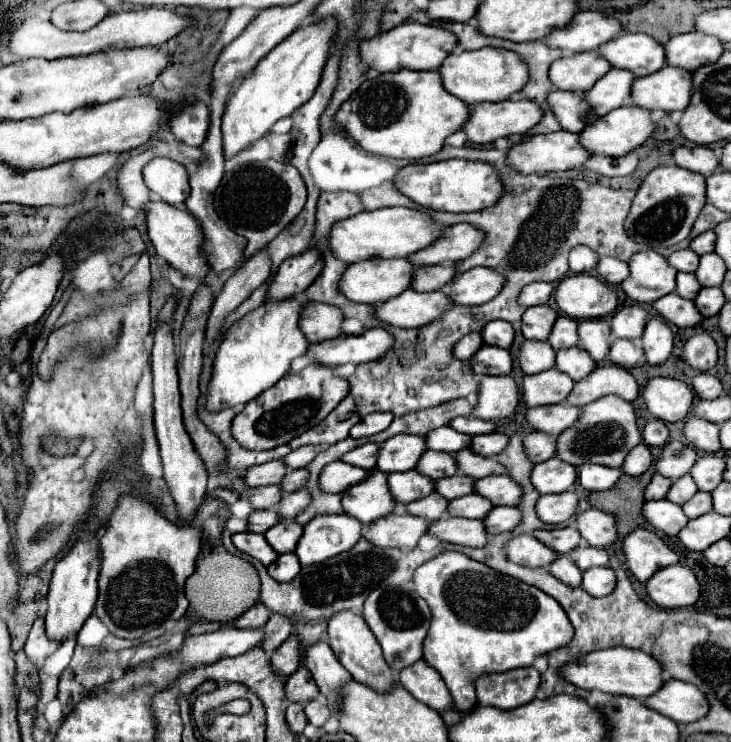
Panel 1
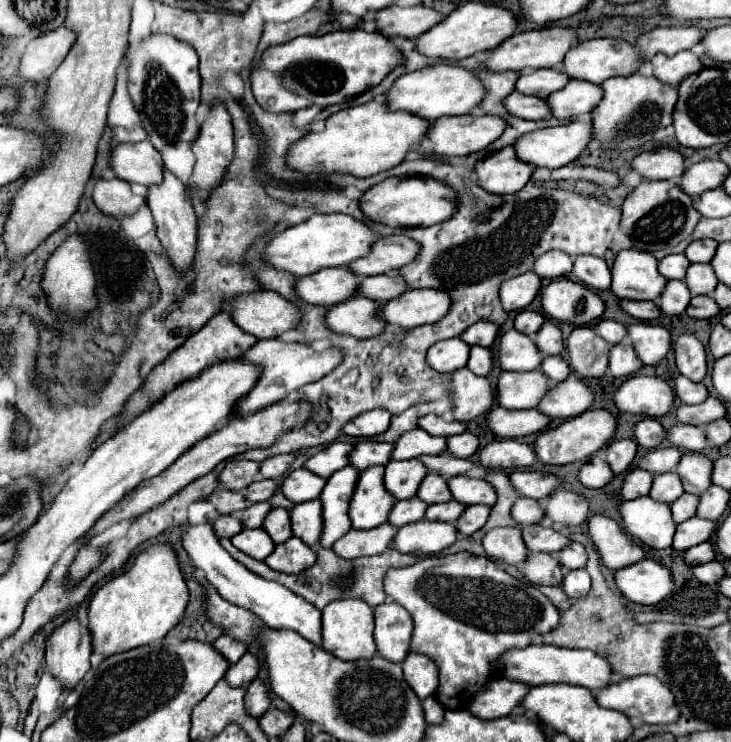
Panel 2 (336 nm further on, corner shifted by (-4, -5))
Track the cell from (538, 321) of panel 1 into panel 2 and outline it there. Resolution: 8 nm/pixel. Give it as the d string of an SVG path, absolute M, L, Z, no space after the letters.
M521 311L515 317L515 329L525 335L535 335L543 323L545 323L545 317L535 311Z

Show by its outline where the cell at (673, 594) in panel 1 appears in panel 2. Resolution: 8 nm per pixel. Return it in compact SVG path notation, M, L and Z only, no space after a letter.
M643 559L615 573L615 583L621 593L639 605L657 605L673 595L675 579L671 571L653 559Z

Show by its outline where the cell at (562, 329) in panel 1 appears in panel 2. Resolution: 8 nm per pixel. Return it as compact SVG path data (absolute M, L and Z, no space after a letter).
M545 321L533 339L545 357L547 355L561 355L565 349L561 329L553 321Z

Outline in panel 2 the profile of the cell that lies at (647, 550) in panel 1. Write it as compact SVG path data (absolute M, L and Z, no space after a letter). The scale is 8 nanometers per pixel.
M593 515L589 519L589 535L595 543L595 547L601 553L603 563L611 571L625 569L633 563L639 563L645 557L643 547L639 547L619 525L617 521L603 517L603 515Z

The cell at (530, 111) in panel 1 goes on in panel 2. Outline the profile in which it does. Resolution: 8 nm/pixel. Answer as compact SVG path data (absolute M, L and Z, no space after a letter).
M497 115L439 117L433 121L427 137L435 143L435 155L471 155L497 141L505 127L507 123Z

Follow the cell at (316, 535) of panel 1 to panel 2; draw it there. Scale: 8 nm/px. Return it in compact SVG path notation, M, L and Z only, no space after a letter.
M319 499L299 503L291 511L291 525L293 525L293 535L299 537L305 545L311 549L319 547L319 539L323 533L323 505Z

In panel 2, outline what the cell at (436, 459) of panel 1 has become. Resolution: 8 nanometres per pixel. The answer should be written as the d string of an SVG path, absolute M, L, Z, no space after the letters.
M419 459L391 461L385 465L385 487L395 499L411 499L425 475L427 467Z

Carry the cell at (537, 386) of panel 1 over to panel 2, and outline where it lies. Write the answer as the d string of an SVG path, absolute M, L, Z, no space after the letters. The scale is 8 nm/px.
M541 369L527 373L503 371L497 383L497 401L505 409L533 409L553 387L555 383Z

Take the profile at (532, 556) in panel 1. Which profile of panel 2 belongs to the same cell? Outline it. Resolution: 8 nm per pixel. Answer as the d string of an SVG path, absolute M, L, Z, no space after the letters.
M519 527L491 529L483 539L483 547L487 557L501 559L509 565L521 565L529 555Z

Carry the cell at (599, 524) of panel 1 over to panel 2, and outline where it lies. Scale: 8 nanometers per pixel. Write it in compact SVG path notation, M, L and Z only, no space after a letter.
M559 489L555 491L551 497L547 497L543 501L545 505L545 515L553 521L565 523L569 527L579 527L583 523L587 523L589 519L589 509L587 509L587 501L585 497Z

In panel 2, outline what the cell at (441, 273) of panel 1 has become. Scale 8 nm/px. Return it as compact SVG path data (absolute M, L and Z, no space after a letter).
M387 273L387 275L375 275L375 277L365 277L359 285L359 295L369 297L373 301L387 303L389 299L395 299L407 291L409 285L399 273Z

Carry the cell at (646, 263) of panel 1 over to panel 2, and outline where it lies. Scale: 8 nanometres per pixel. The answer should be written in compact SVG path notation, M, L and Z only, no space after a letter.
M621 251L613 263L611 291L619 299L655 301L661 297L667 279L657 269L657 259L643 251Z

